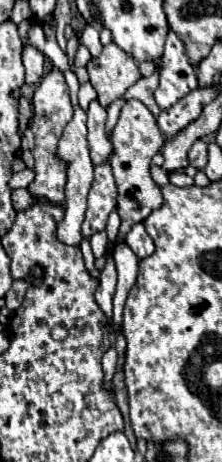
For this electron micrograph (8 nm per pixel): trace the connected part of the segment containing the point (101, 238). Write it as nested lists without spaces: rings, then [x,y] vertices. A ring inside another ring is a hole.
[[[105,231],[95,233],[95,235],[91,237],[91,247],[93,247],[93,255],[95,255],[95,257],[101,257],[101,255],[105,253],[105,245],[107,245],[107,235],[105,235]]]

